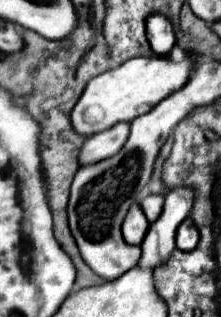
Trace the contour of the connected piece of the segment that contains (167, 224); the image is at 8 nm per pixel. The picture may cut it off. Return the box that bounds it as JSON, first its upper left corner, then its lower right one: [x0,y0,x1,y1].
[139,188,193,270]

